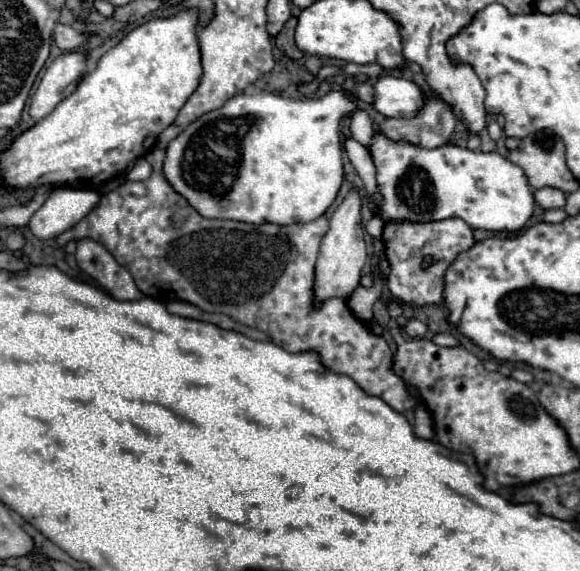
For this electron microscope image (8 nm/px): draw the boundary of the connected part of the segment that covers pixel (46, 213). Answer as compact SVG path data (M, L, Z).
M55 188L45 206L41 206L29 220L29 228L37 238L55 238L83 220L97 204L101 194L95 190Z

